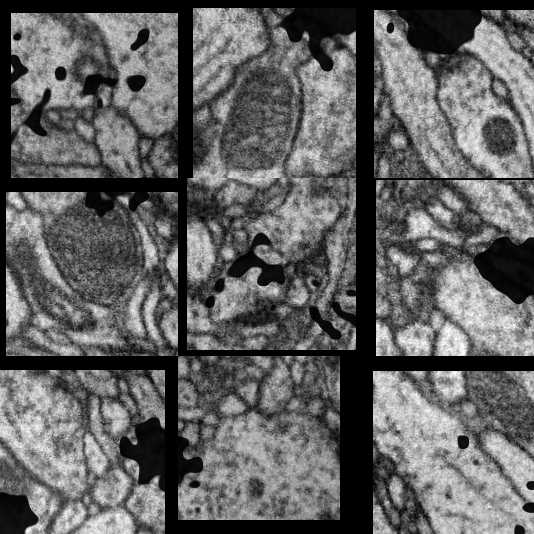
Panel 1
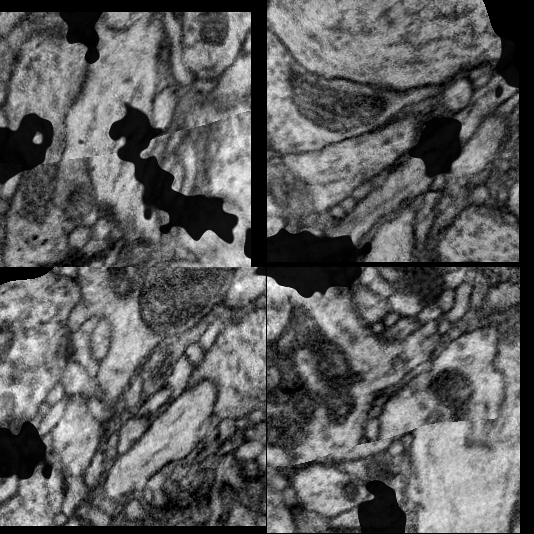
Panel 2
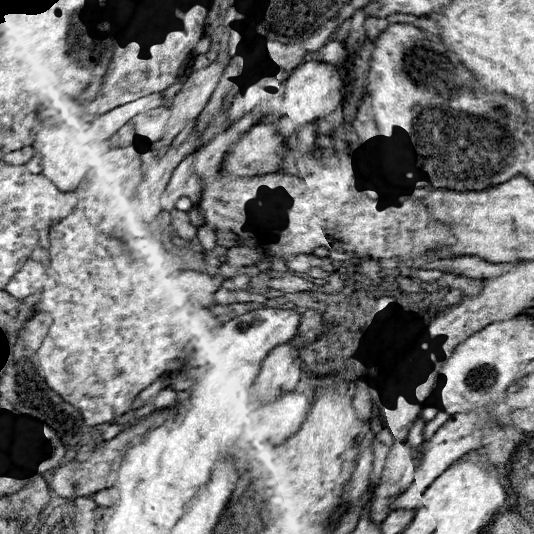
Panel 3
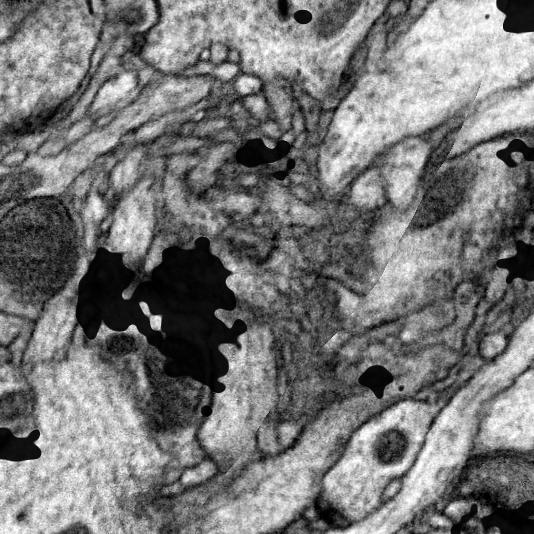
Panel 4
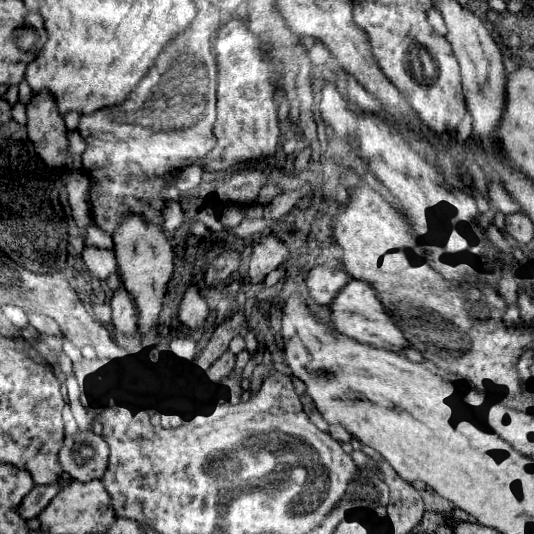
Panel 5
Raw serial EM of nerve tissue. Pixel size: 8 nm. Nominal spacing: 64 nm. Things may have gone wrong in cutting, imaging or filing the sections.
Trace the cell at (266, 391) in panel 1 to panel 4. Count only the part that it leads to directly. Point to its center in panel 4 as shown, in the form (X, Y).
(280, 96)

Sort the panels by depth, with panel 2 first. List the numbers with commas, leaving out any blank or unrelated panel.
2, 5, 4, 1, 3

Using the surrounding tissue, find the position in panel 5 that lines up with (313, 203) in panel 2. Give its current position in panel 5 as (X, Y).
(266, 166)

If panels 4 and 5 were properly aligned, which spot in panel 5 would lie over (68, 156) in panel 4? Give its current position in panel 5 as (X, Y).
(66, 320)

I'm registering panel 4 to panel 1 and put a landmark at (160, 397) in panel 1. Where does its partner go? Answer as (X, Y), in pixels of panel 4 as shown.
(158, 107)

